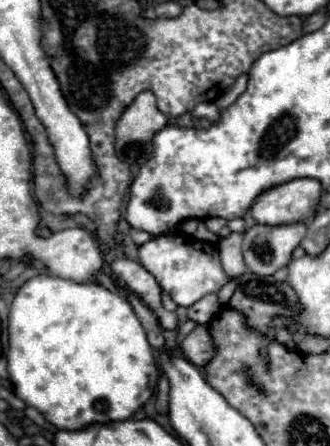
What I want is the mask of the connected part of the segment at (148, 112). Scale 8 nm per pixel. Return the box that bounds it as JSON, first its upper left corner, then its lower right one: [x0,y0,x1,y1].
[117,91,167,167]

